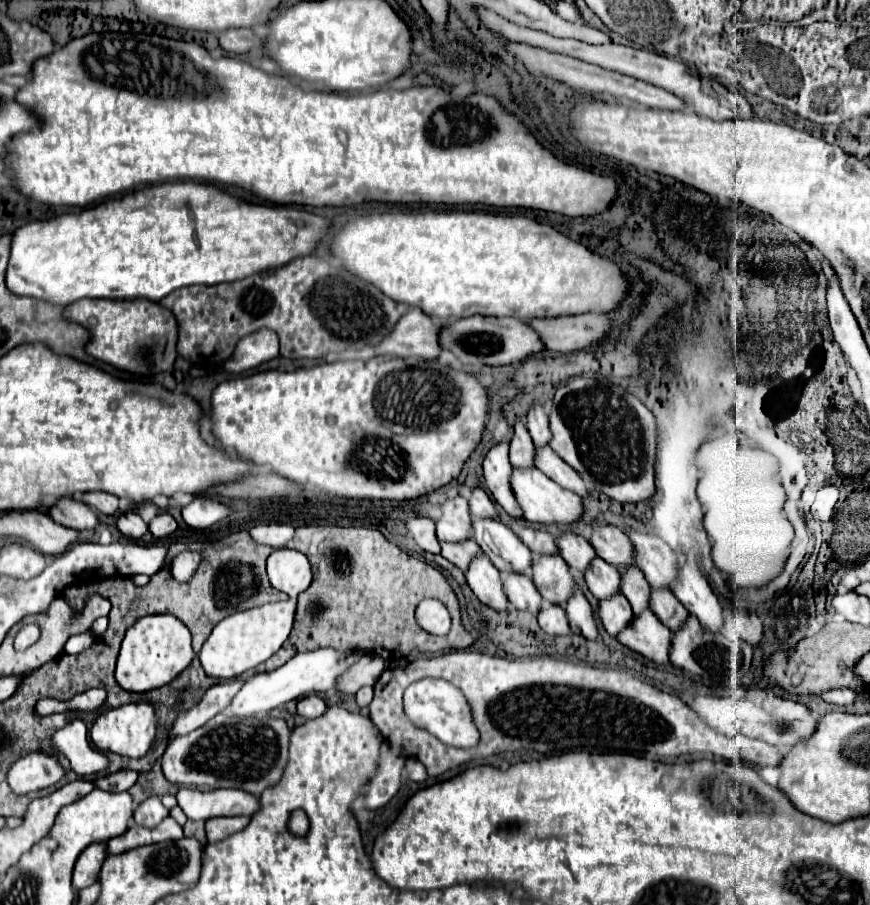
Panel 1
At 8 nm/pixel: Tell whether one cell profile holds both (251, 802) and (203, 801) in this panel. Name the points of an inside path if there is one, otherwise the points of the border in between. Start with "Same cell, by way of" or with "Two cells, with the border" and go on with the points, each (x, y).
Same cell, by way of (227, 798)

